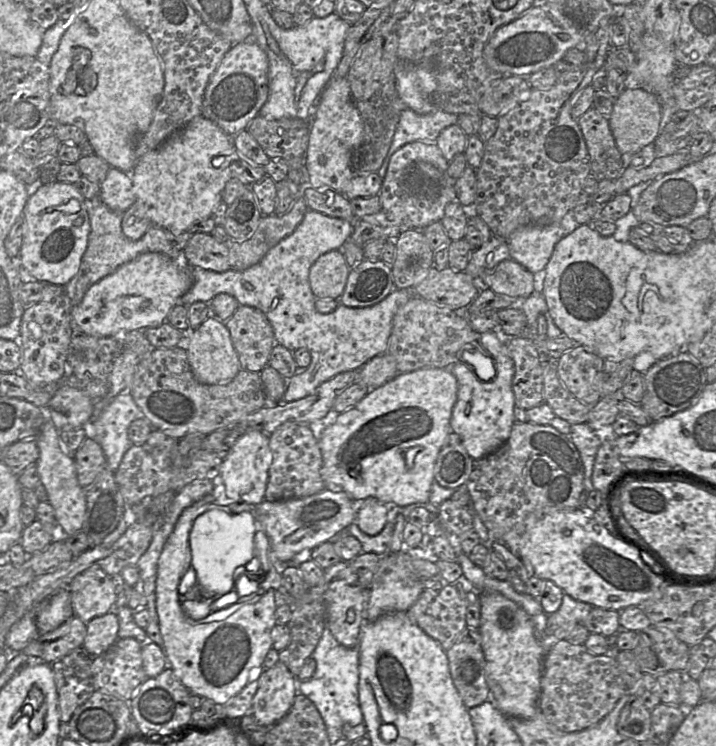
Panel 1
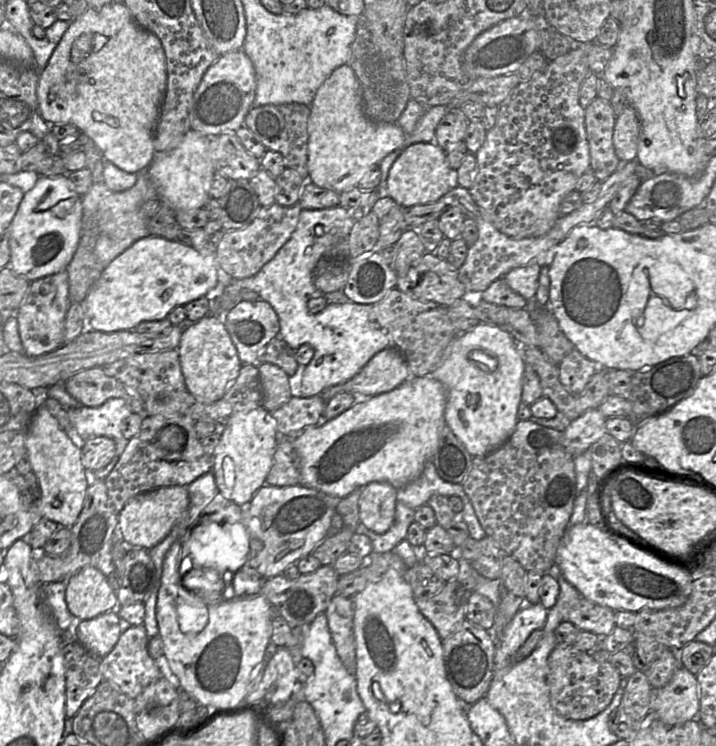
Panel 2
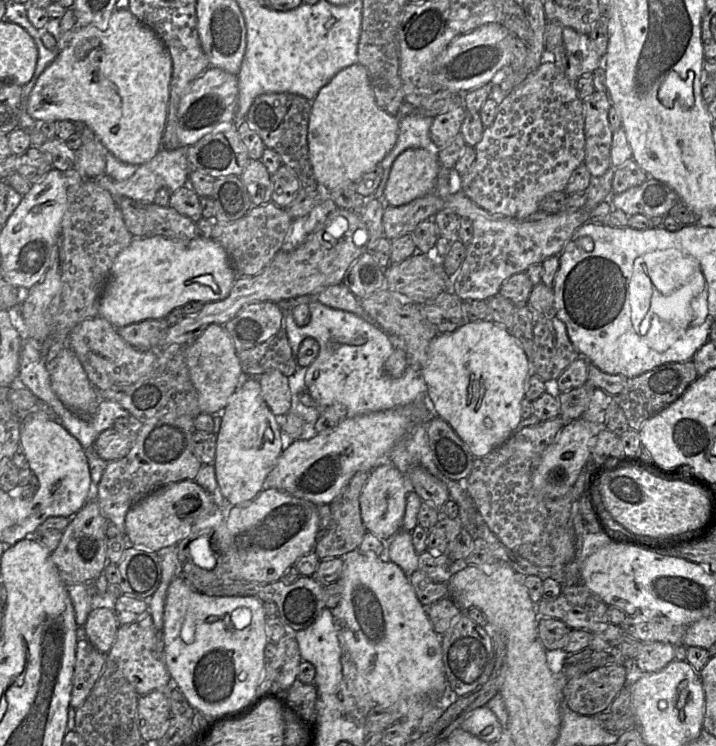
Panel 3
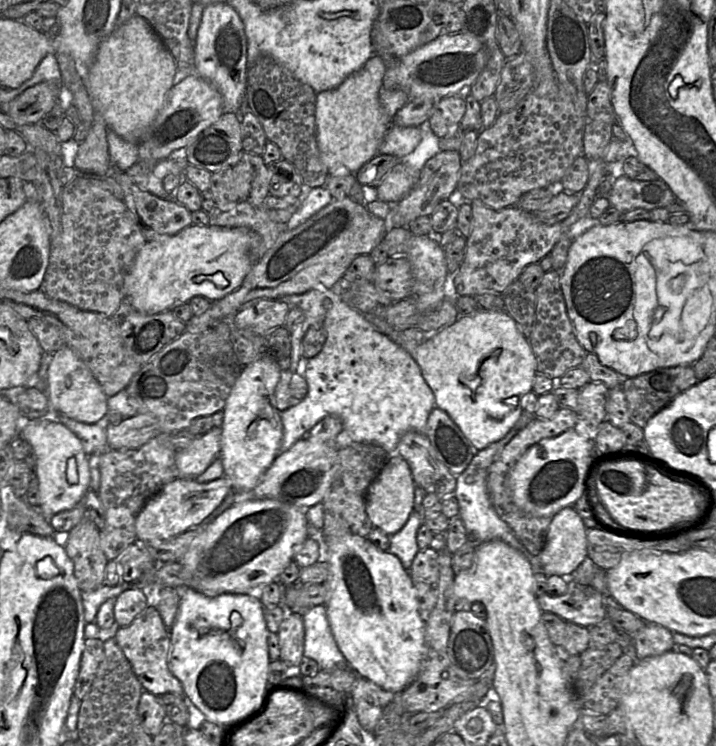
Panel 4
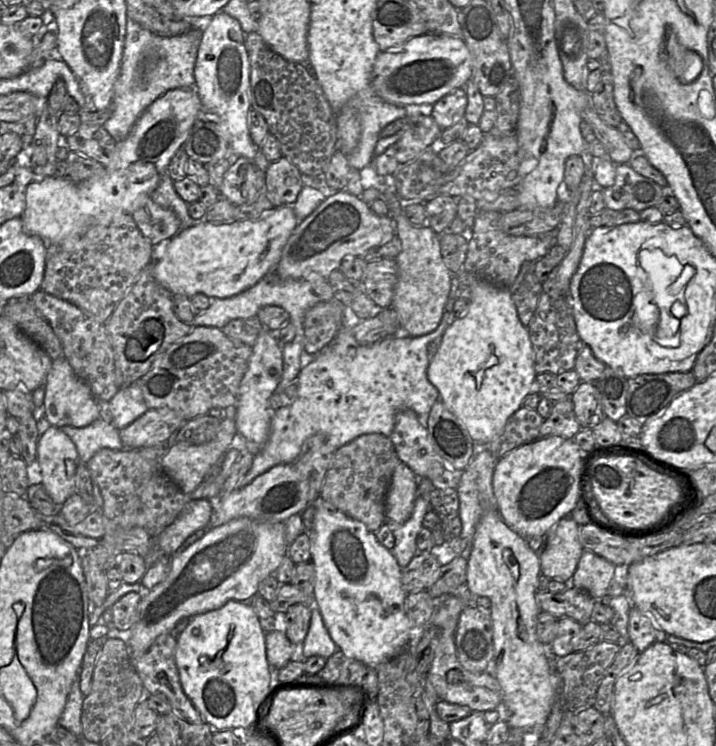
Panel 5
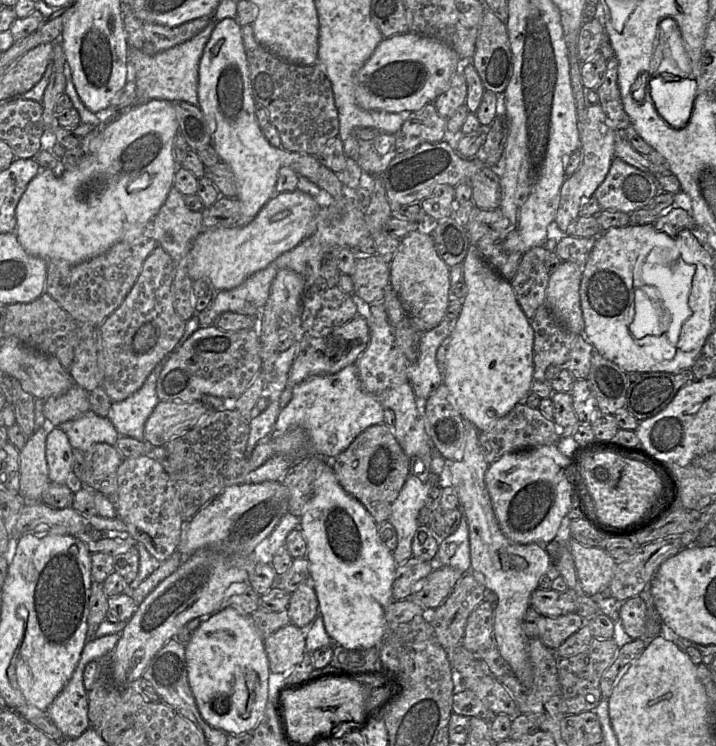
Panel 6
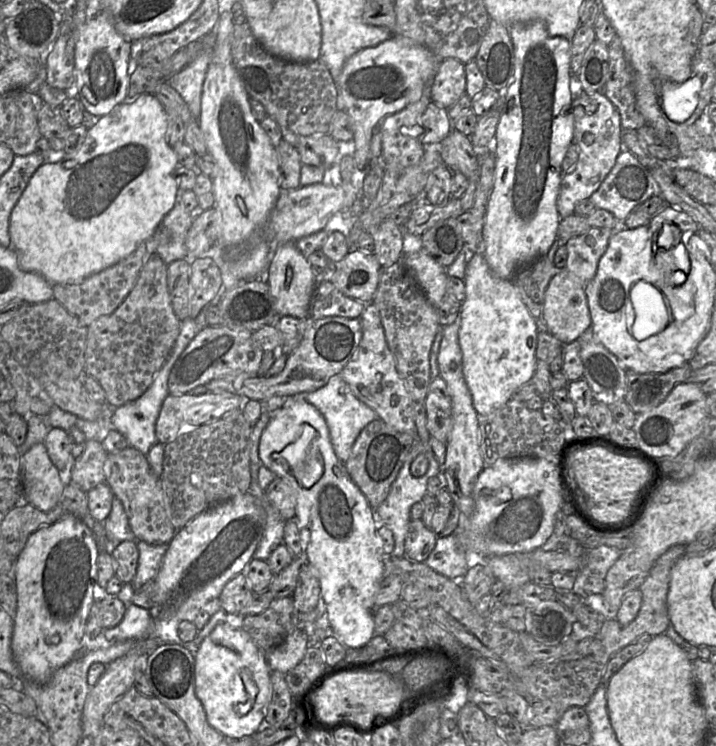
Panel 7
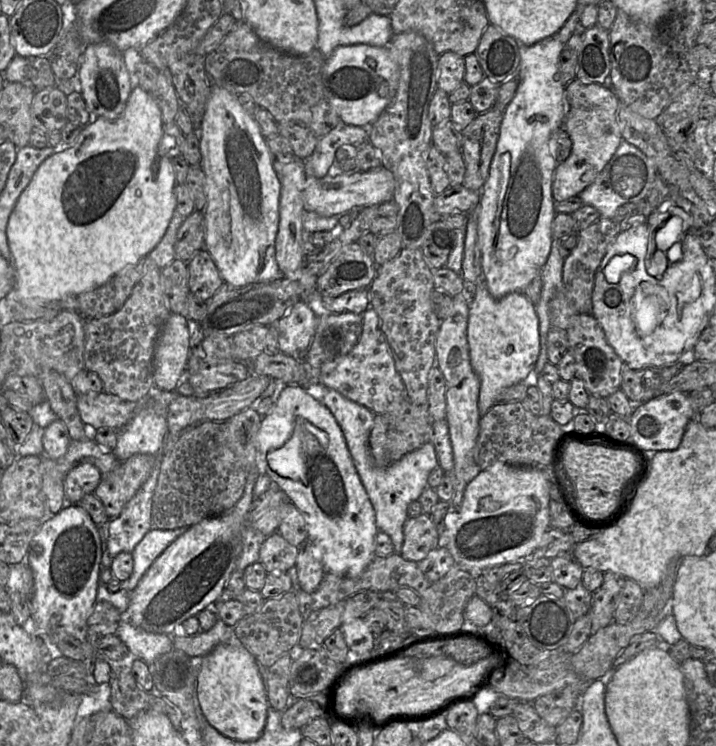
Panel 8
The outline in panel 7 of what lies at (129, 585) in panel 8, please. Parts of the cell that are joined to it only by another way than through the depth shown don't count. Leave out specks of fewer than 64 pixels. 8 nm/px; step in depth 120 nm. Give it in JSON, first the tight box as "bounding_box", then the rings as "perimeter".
{"bounding_box":[130,540,168,591],"perimeter":[[[142,540],[136,542],[139,552],[138,565],[136,575],[130,583],[135,591],[155,578],[168,548],[167,544],[149,544]]]}

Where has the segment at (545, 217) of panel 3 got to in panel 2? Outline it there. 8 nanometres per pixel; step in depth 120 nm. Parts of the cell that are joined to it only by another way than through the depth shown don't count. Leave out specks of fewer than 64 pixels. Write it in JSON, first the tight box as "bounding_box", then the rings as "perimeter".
{"bounding_box":[372,161,650,296],"perimeter":[[[637,161],[620,162],[620,167],[607,179],[602,181],[602,188],[597,199],[588,204],[583,204],[577,210],[567,215],[561,215],[554,226],[544,235],[523,239],[513,239],[498,231],[487,219],[486,213],[475,203],[469,190],[459,185],[451,188],[438,201],[425,205],[402,207],[390,197],[381,197],[372,207],[372,212],[378,220],[386,216],[393,208],[400,208],[404,213],[405,220],[410,229],[417,229],[424,223],[438,219],[442,213],[450,208],[461,211],[466,218],[475,221],[478,228],[478,239],[469,247],[464,264],[458,270],[459,280],[464,284],[470,295],[481,296],[481,294],[498,278],[505,276],[514,268],[525,266],[537,258],[541,253],[556,247],[569,234],[571,229],[581,223],[589,223],[595,220],[597,214],[613,199],[623,183],[631,176],[637,175],[642,181],[650,176],[650,171],[640,165]]]}

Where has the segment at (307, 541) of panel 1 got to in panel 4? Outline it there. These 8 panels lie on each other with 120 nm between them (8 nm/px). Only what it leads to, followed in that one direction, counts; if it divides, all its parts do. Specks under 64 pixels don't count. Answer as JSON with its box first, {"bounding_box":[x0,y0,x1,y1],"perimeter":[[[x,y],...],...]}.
{"bounding_box":[179,497,309,597],"perimeter":[[[253,497],[234,503],[206,526],[179,559],[190,574],[188,587],[215,597],[223,593],[247,594],[277,581],[297,549],[309,538],[305,510]]]}

